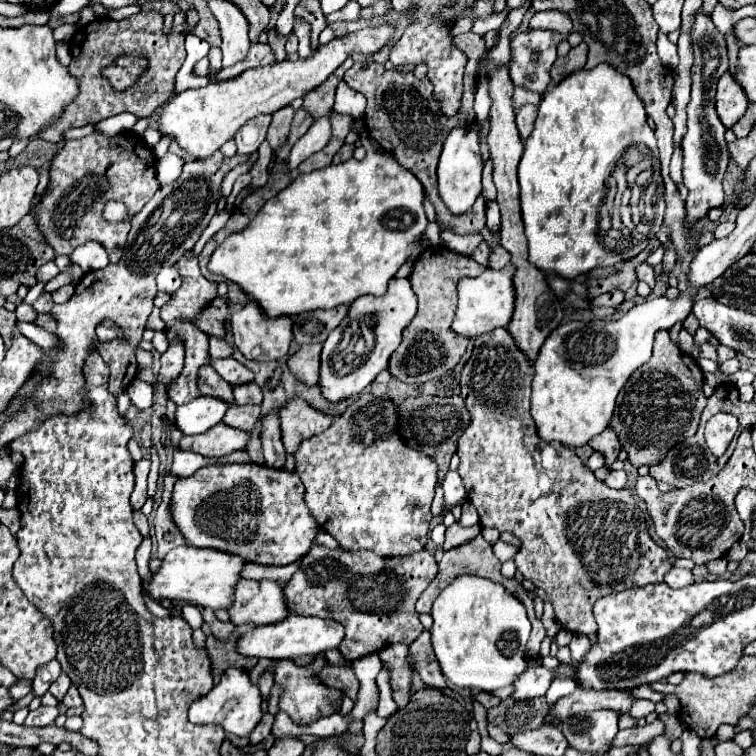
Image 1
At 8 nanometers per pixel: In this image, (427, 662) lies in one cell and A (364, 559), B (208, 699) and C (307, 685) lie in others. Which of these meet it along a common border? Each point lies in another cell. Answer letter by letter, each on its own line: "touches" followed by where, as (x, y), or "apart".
A: touches (415, 638)
B: apart
C: apart

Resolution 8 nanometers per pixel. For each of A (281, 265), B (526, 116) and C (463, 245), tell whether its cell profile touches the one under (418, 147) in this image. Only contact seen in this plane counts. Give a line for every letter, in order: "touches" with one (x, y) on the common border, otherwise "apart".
A: touches (396, 159)
B: apart
C: touches (458, 233)

